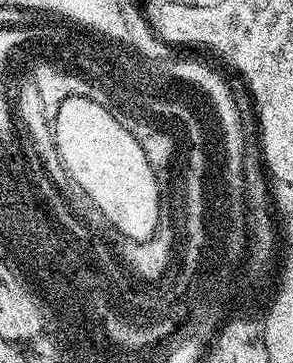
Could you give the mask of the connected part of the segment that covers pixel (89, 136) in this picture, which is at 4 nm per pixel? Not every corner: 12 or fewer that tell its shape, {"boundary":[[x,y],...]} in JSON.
{"boundary":[[68,96],[56,153],[93,207],[150,237],[156,175],[139,137]]}

